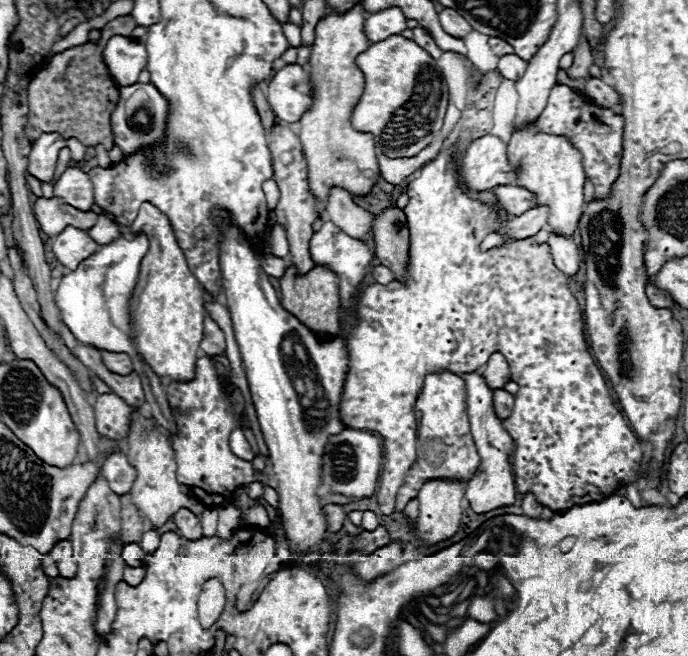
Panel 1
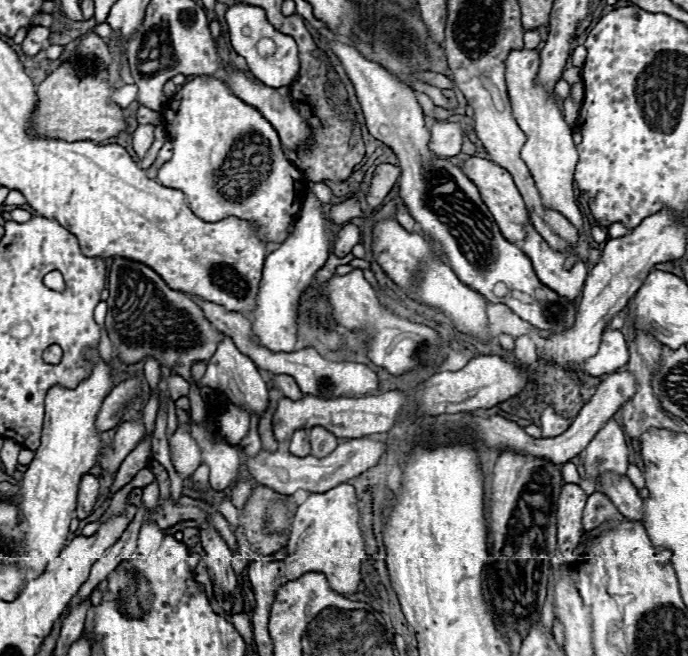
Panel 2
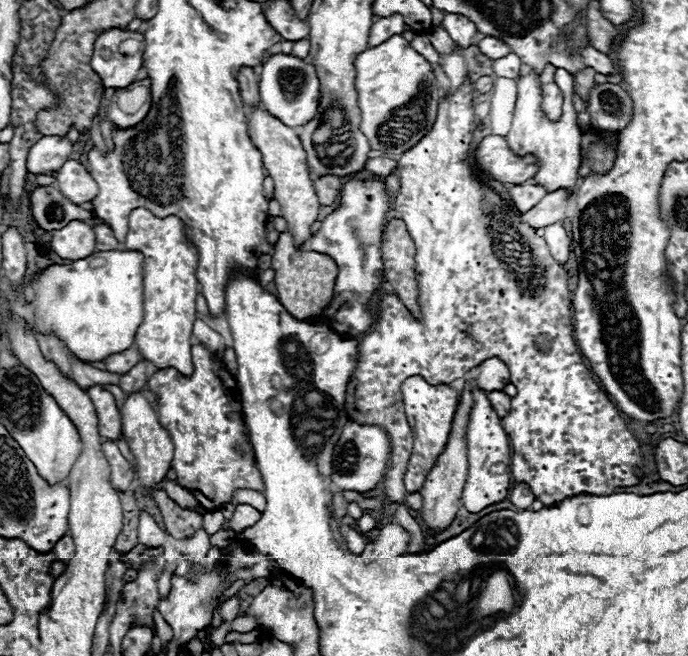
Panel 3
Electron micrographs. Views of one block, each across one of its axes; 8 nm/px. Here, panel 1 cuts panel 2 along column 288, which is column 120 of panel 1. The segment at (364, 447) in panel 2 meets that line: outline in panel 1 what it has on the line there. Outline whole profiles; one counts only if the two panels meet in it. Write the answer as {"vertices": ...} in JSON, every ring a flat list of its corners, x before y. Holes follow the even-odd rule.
{"vertices":[[116,452,110,458,106,458,102,466,102,476,116,494,128,494,136,478,136,470,130,466,128,458,122,452]]}

